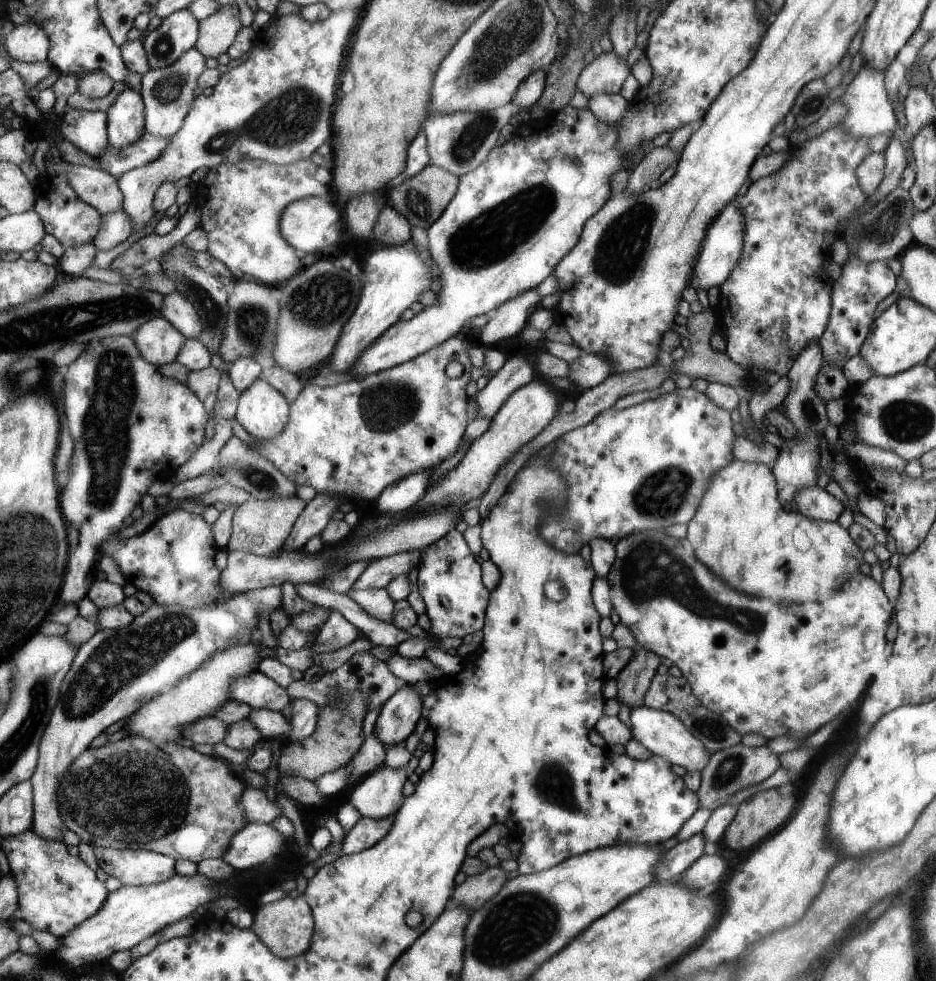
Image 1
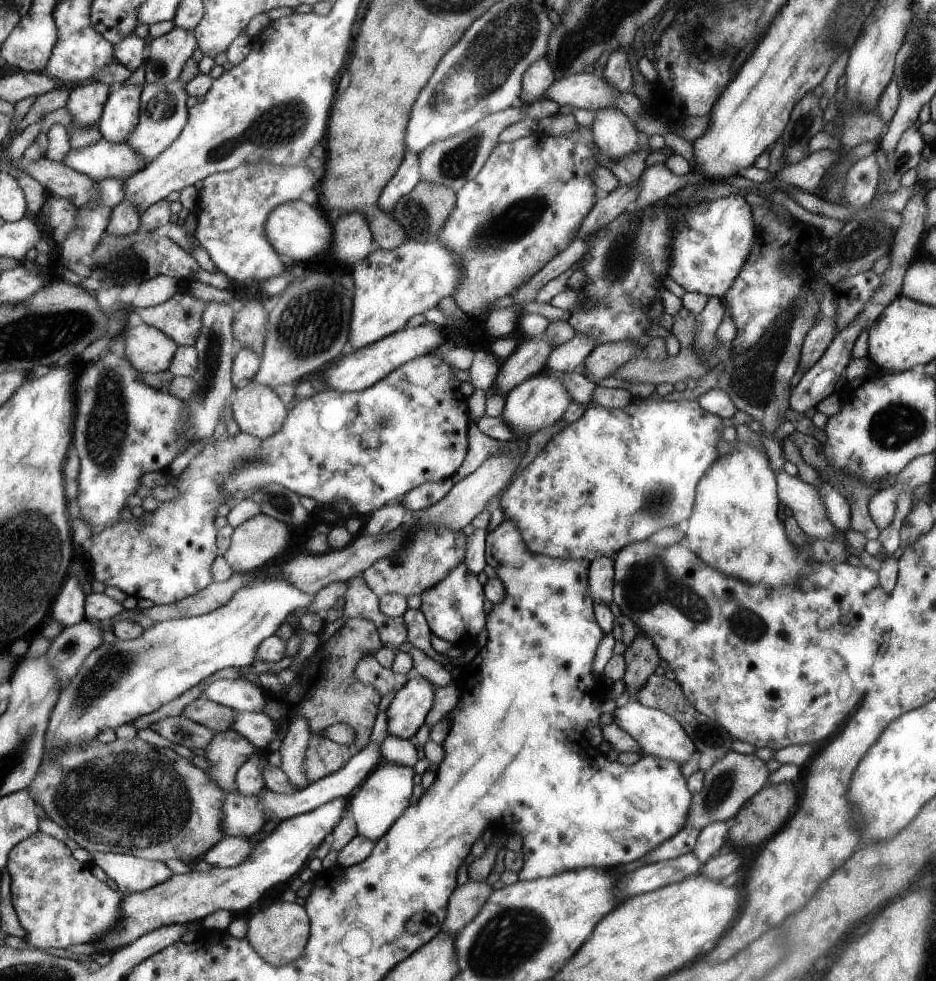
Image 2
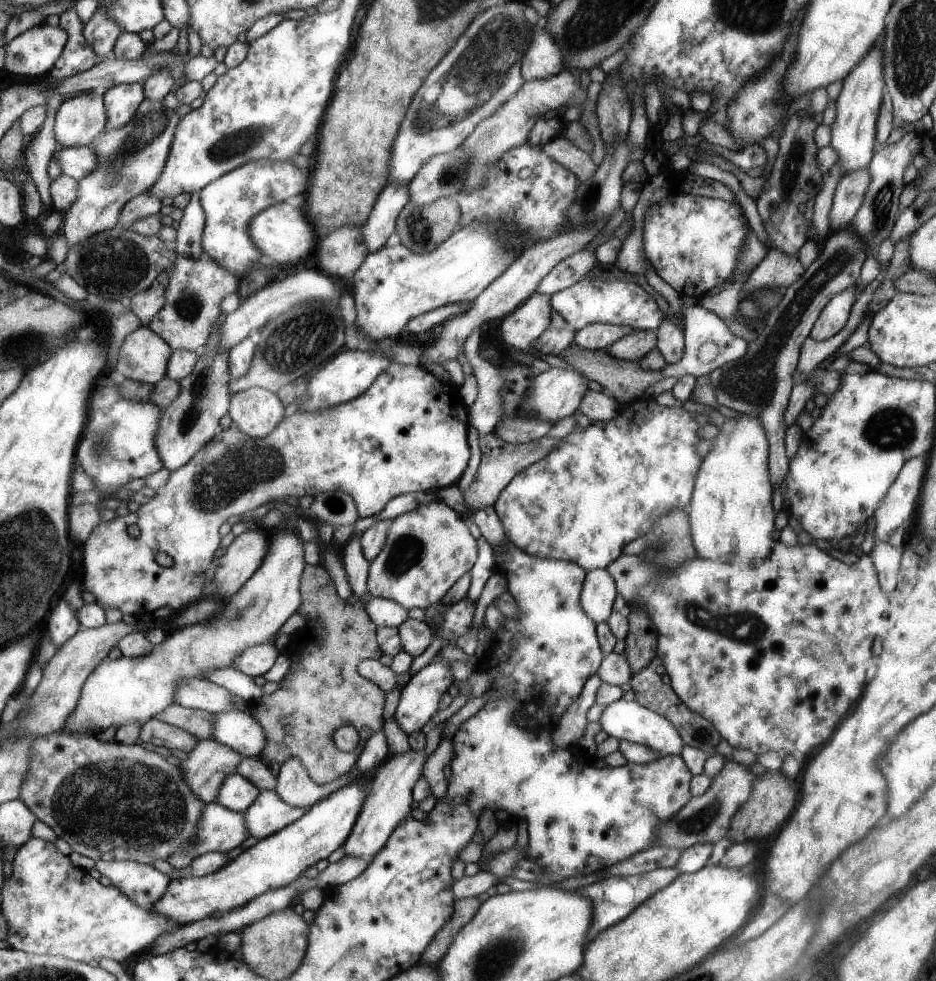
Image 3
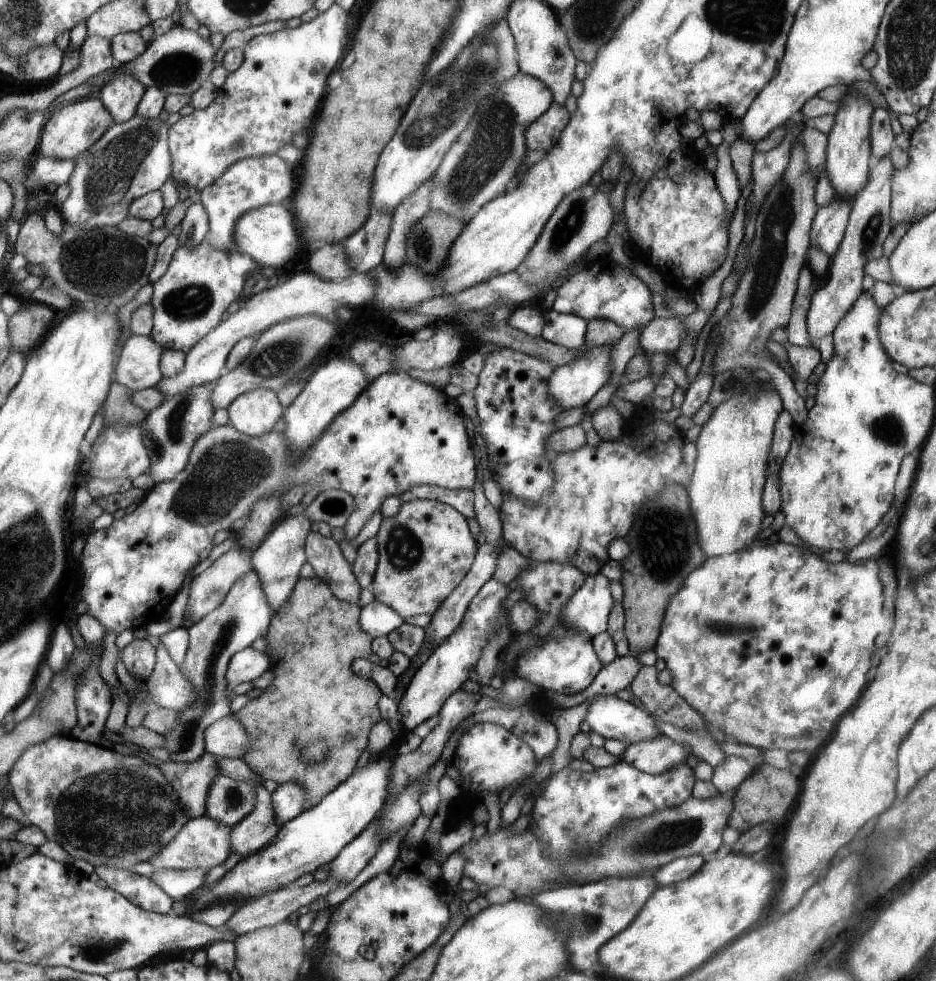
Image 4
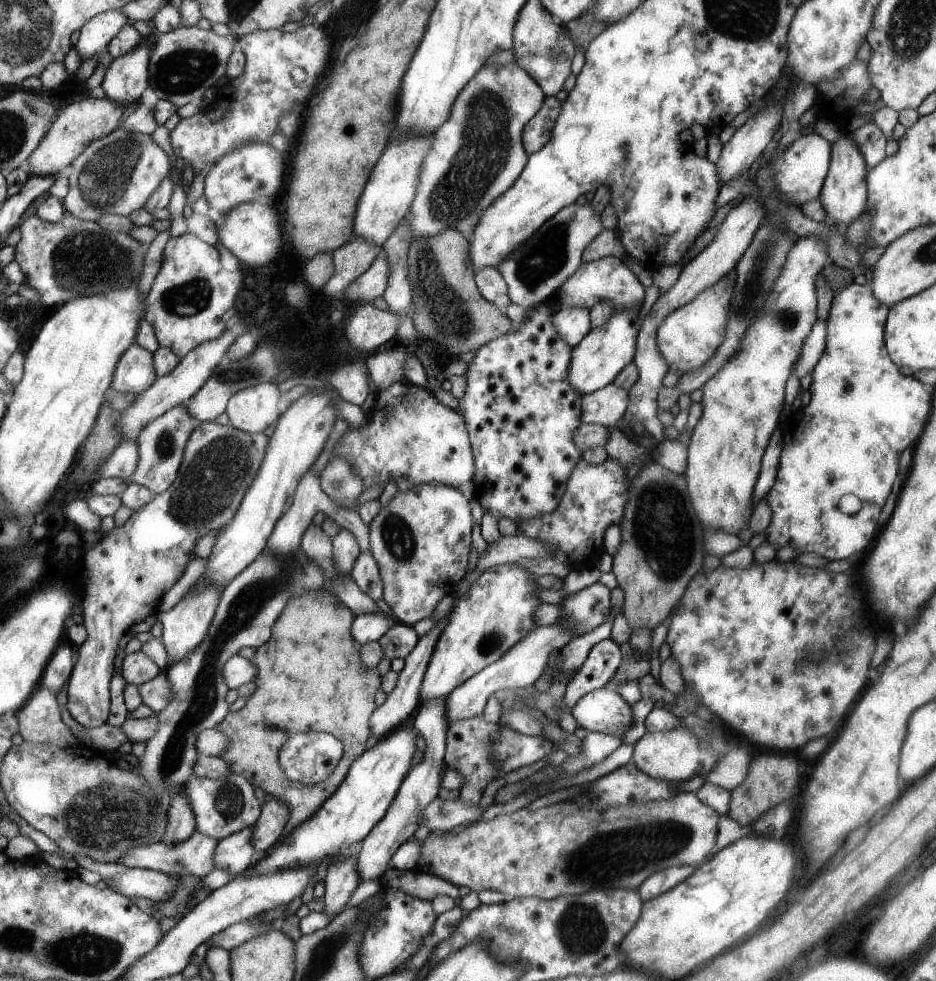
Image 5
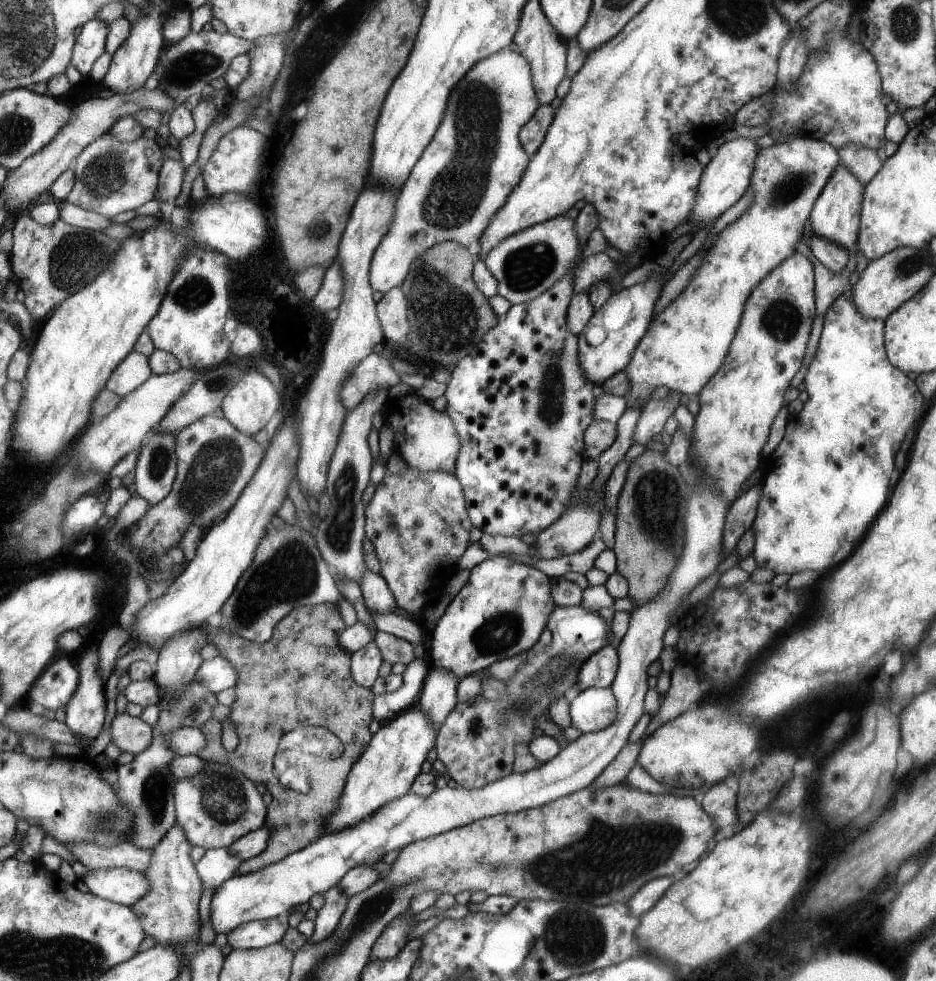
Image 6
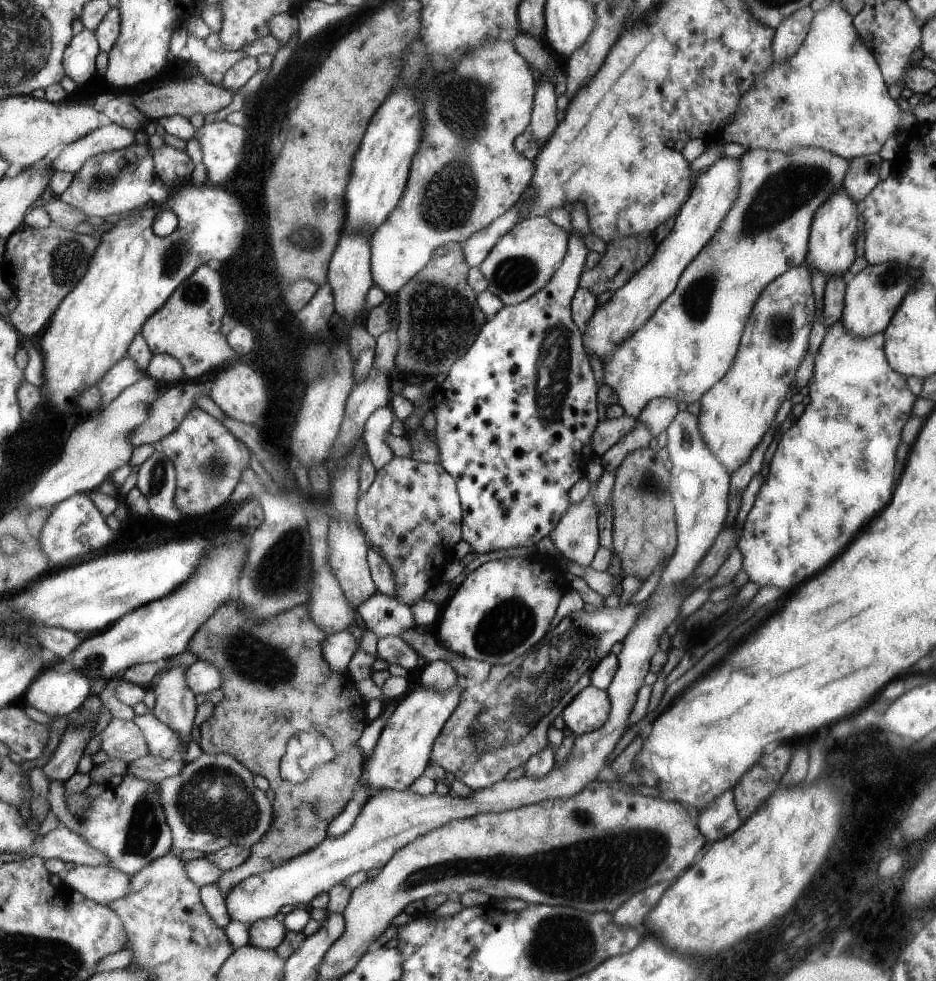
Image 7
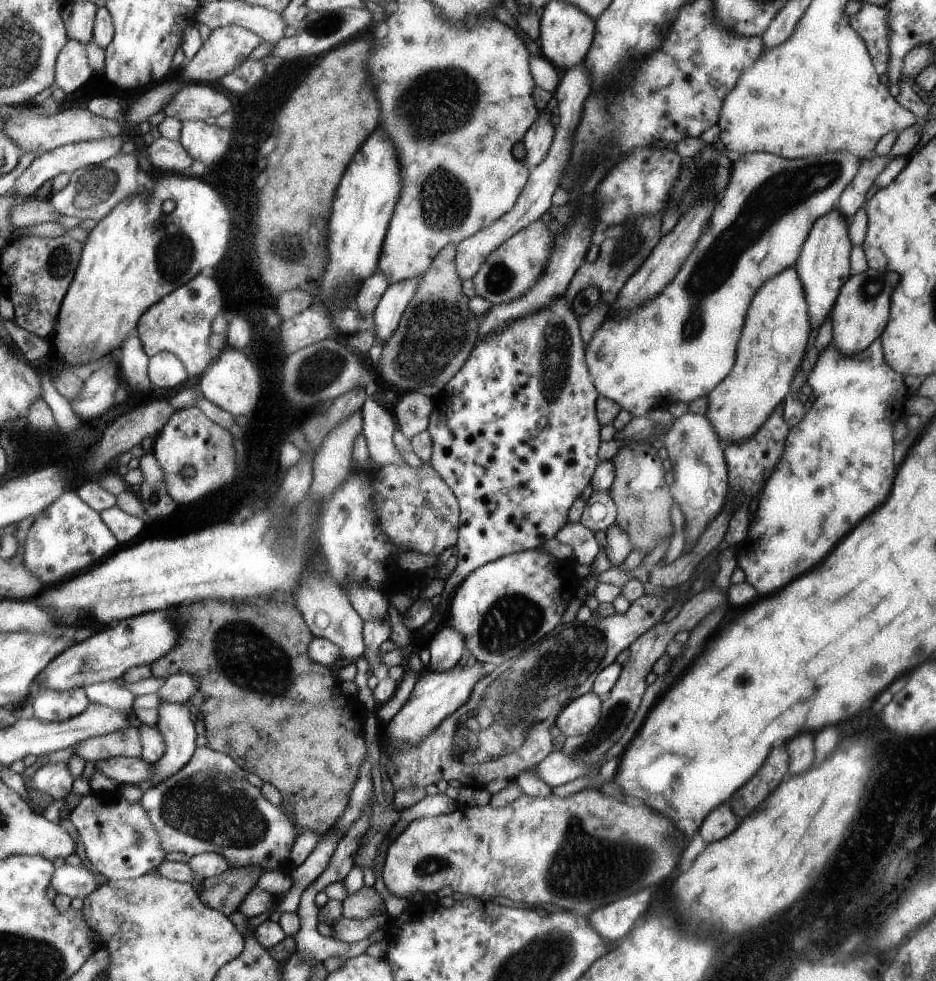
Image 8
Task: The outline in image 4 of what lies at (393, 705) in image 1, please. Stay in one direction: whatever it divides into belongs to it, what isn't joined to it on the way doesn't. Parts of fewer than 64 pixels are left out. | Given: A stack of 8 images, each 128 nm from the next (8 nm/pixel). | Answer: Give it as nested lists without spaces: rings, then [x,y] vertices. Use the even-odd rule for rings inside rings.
[[[494,578],[485,582],[469,602],[459,627],[444,644],[436,646],[426,662],[415,670],[398,705],[401,723],[406,732],[414,730],[418,724],[422,724],[424,720],[428,720],[434,714],[439,714],[438,710],[443,707],[442,704],[446,702],[446,699],[468,680],[472,666],[476,665],[480,658],[490,629],[494,628],[502,618],[507,620],[506,625],[509,626],[509,612],[512,611],[512,608],[507,606],[506,610],[502,612],[502,604],[509,594],[504,583]]]

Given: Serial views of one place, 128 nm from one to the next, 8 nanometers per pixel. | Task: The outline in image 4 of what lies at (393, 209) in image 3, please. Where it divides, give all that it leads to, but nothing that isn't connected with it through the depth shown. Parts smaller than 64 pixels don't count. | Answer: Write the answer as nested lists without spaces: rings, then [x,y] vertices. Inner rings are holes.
[[[372,209],[368,222],[344,240],[349,263],[356,273],[366,273],[383,262],[393,212]]]

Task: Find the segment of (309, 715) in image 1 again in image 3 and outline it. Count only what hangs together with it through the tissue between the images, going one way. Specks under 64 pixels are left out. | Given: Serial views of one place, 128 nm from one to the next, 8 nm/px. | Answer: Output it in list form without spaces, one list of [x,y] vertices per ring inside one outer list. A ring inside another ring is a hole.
[[[298,757],[286,759],[281,764],[277,775],[275,791],[289,805],[295,807],[310,807],[340,787],[359,778],[357,771],[352,771],[340,776],[335,781],[326,784],[316,784],[302,761]]]

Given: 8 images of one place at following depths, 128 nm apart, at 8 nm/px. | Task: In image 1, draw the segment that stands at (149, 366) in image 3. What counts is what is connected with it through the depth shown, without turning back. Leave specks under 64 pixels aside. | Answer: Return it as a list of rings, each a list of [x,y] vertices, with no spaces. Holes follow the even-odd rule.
[[[156,317],[145,323],[133,333],[132,338],[141,356],[158,368],[164,364],[174,363],[187,340],[180,330],[162,317]]]

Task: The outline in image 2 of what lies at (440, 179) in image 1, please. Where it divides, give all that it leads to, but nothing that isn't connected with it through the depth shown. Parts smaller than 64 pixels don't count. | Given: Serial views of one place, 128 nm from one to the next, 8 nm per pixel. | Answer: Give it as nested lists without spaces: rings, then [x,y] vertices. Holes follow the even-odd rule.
[[[418,181],[418,184],[408,194],[398,200],[391,216],[404,228],[408,235],[407,239],[414,239],[418,243],[434,242],[439,240],[439,234],[456,208],[456,204],[457,193],[451,188]]]

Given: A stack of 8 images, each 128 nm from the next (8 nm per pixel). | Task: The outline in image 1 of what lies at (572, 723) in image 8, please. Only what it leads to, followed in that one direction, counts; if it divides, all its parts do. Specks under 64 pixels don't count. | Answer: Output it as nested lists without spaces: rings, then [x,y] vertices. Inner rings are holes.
[[[645,705],[632,707],[630,721],[633,739],[638,740],[642,746],[646,746],[652,752],[652,755],[666,758],[673,766],[680,766],[687,772],[702,772],[709,765],[709,761],[712,759],[709,750],[672,713],[650,709]]]

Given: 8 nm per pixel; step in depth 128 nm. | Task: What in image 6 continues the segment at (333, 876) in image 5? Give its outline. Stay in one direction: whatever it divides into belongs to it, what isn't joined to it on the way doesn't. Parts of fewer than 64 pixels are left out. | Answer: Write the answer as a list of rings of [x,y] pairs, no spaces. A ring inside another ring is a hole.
[[[338,885],[323,894],[326,896],[326,902],[322,908],[318,910],[316,918],[314,934],[310,936],[310,942],[320,942],[326,936],[330,936],[336,930],[336,926],[340,923],[342,916],[347,908],[348,898],[340,892]]]

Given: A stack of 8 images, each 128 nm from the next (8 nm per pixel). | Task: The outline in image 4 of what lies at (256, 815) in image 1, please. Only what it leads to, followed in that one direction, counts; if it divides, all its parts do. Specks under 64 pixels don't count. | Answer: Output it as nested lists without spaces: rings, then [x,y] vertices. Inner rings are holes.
[[[208,815],[191,818],[184,828],[177,834],[172,842],[161,848],[148,862],[157,869],[193,869],[204,867],[207,872],[213,866],[224,863],[231,855],[231,832],[230,825],[222,824]]]

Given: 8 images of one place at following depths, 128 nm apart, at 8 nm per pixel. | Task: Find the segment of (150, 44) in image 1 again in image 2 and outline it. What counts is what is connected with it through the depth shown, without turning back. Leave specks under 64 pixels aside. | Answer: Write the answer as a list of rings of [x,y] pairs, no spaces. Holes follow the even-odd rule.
[[[176,26],[163,36],[148,39],[145,82],[172,83],[179,78],[184,64],[197,49],[196,33]]]

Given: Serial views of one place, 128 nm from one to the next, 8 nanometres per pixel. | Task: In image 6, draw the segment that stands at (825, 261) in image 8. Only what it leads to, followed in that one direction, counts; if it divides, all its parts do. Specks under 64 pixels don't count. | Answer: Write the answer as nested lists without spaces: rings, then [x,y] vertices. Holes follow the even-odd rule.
[[[840,163],[814,205],[810,218],[814,235],[823,237],[849,252],[861,229],[862,188],[864,186],[859,179],[843,163]]]

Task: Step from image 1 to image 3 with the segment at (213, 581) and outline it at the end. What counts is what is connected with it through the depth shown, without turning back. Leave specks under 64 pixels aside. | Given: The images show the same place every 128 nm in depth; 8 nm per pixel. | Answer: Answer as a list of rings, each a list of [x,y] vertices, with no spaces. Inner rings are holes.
[[[392,363],[388,370],[382,372],[372,386],[367,388],[356,399],[326,407],[324,411],[296,411],[291,416],[286,417],[278,426],[271,431],[269,435],[261,439],[255,439],[248,436],[238,428],[231,426],[229,429],[221,429],[221,431],[208,444],[205,444],[192,458],[180,468],[171,472],[168,482],[165,486],[158,488],[156,496],[141,505],[136,512],[129,512],[127,515],[120,515],[112,521],[101,521],[90,540],[86,543],[86,586],[84,589],[92,591],[98,598],[98,603],[102,606],[116,606],[120,608],[123,614],[131,614],[142,620],[151,617],[152,613],[168,604],[174,612],[181,610],[182,606],[190,600],[195,600],[200,597],[202,590],[204,590],[204,582],[206,582],[206,575],[208,564],[214,560],[216,550],[220,550],[220,524],[226,522],[230,516],[240,516],[245,512],[255,509],[261,504],[266,504],[276,499],[286,499],[289,496],[299,500],[302,496],[320,495],[323,492],[342,490],[353,496],[356,507],[356,513],[359,518],[366,516],[374,516],[384,510],[384,507],[392,498],[406,494],[407,492],[416,491],[437,491],[446,486],[457,485],[460,477],[470,460],[470,446],[468,446],[468,419],[469,412],[466,412],[464,406],[464,398],[461,395],[461,390],[454,387],[452,382],[440,382],[438,378],[430,371],[420,365],[403,365],[399,363]],[[138,526],[140,534],[138,536],[130,536],[128,534],[128,527]],[[158,552],[166,552],[173,558],[173,564],[170,567],[164,567],[156,561],[156,554]]]

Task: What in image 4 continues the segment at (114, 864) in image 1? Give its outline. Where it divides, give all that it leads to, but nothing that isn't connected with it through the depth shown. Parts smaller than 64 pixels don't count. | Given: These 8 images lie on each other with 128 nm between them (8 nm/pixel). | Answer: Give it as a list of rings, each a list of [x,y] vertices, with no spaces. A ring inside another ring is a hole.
[[[100,865],[97,874],[122,896],[129,898],[140,908],[155,913],[172,912],[175,901],[150,877],[130,872],[128,869]]]

